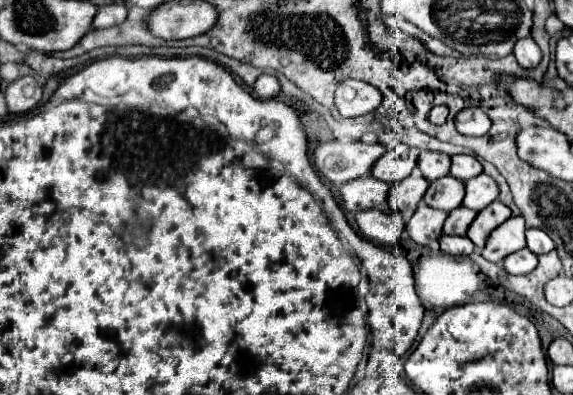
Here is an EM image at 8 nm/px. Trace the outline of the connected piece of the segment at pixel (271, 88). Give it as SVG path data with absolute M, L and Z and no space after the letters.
M262 74L256 82L254 82L254 92L260 98L274 98L280 92L280 82L276 76L272 74Z

